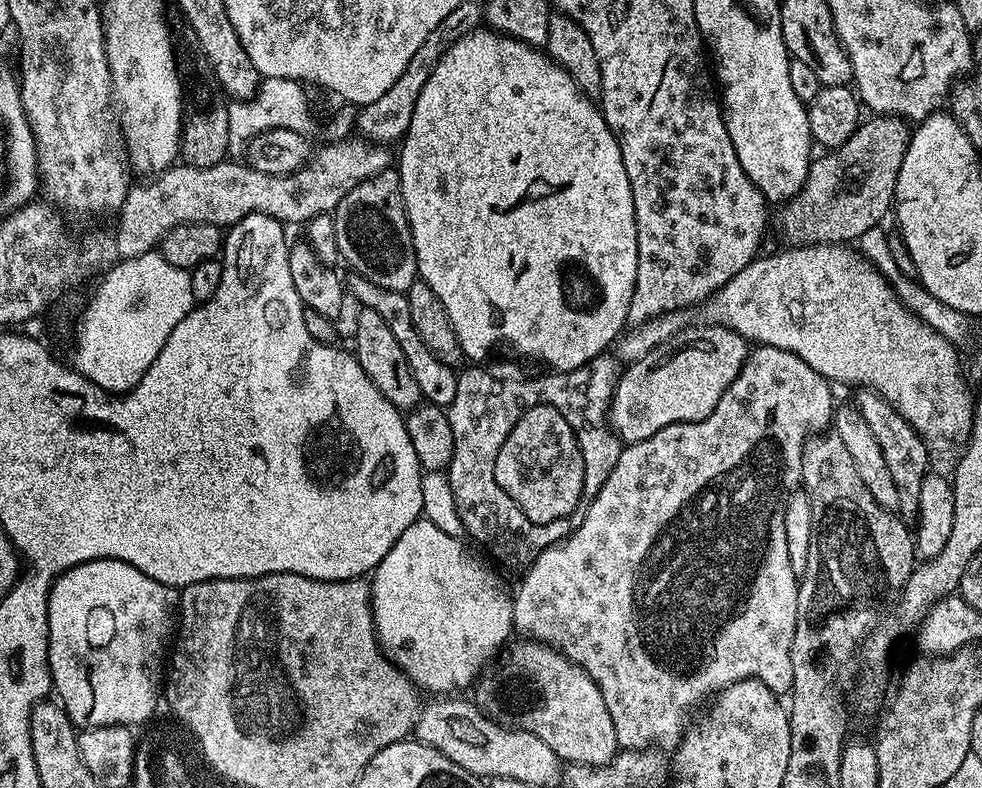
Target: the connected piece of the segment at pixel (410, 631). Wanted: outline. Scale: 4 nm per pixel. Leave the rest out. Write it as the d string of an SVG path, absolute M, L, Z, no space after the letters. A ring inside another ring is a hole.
M421 518L400 535L370 576L372 617L380 647L411 678L417 689L425 693L456 694L468 683L469 687L509 643L508 635L514 632L513 593L504 589L503 582L496 577L497 569L491 563L483 564L464 542L446 534L446 530L438 530L434 522Z

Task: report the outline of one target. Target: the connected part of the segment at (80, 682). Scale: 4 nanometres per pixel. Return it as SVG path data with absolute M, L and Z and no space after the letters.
M91 560L74 566L62 573L54 583L48 595L48 669L52 671L52 684L59 703L77 729L97 728L126 724L137 726L144 724L156 712L156 703L162 700L162 677L166 672L166 649L174 632L174 617L178 612L178 596L167 584L150 579L142 570L130 566L121 560Z

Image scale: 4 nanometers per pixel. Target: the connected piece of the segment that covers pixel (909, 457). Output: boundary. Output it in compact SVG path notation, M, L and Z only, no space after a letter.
M859 389L854 402L866 420L866 424L873 431L878 441L878 446L882 449L882 456L889 467L890 478L893 479L894 486L897 487L899 506L897 513L905 521L913 521L918 512L918 497L920 495L922 482L930 466L928 466L927 441L917 434L912 426L892 404L886 402L875 389Z

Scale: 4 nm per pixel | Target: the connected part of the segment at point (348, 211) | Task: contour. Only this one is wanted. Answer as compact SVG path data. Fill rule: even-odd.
M395 167L358 182L358 186L354 186L354 190L338 202L333 222L339 259L345 260L355 275L391 292L408 293L412 283L418 279L418 273L412 231L402 198L400 173Z

